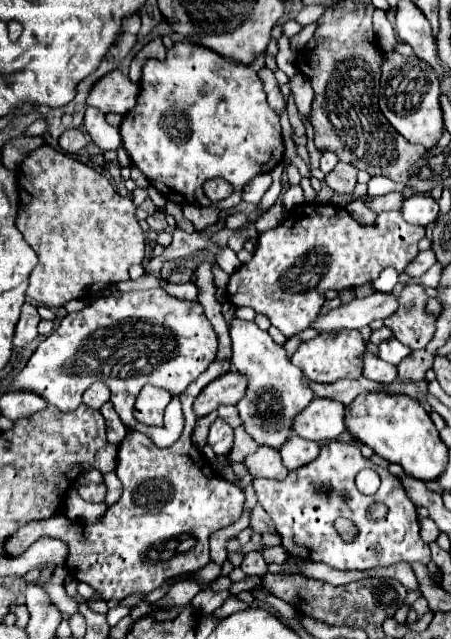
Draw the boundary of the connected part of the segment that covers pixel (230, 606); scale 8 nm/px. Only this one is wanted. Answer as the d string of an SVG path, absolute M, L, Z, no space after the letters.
M230 597L220 609L216 609L214 611L214 615L218 617L218 619L226 619L228 615L232 615L232 613L236 613L236 611L242 611L242 609L246 609L248 605L244 603L244 601L240 601L238 597Z

